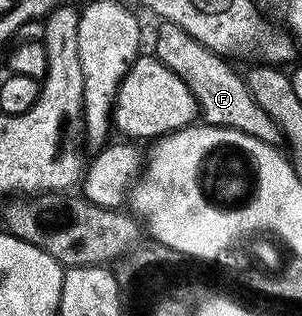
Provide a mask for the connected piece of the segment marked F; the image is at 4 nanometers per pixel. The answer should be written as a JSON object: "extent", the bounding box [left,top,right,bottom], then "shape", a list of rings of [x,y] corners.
{"extent":[154,23,284,147],"shape":[[[163,23],[160,26],[159,34],[155,37],[154,56],[165,63],[165,67],[172,69],[193,91],[195,101],[199,104],[198,116],[206,124],[248,133],[276,147],[284,144],[279,124],[275,122],[273,115],[261,108],[257,99],[253,99],[246,80],[230,65],[232,62],[226,56],[206,49],[179,25]]]}

